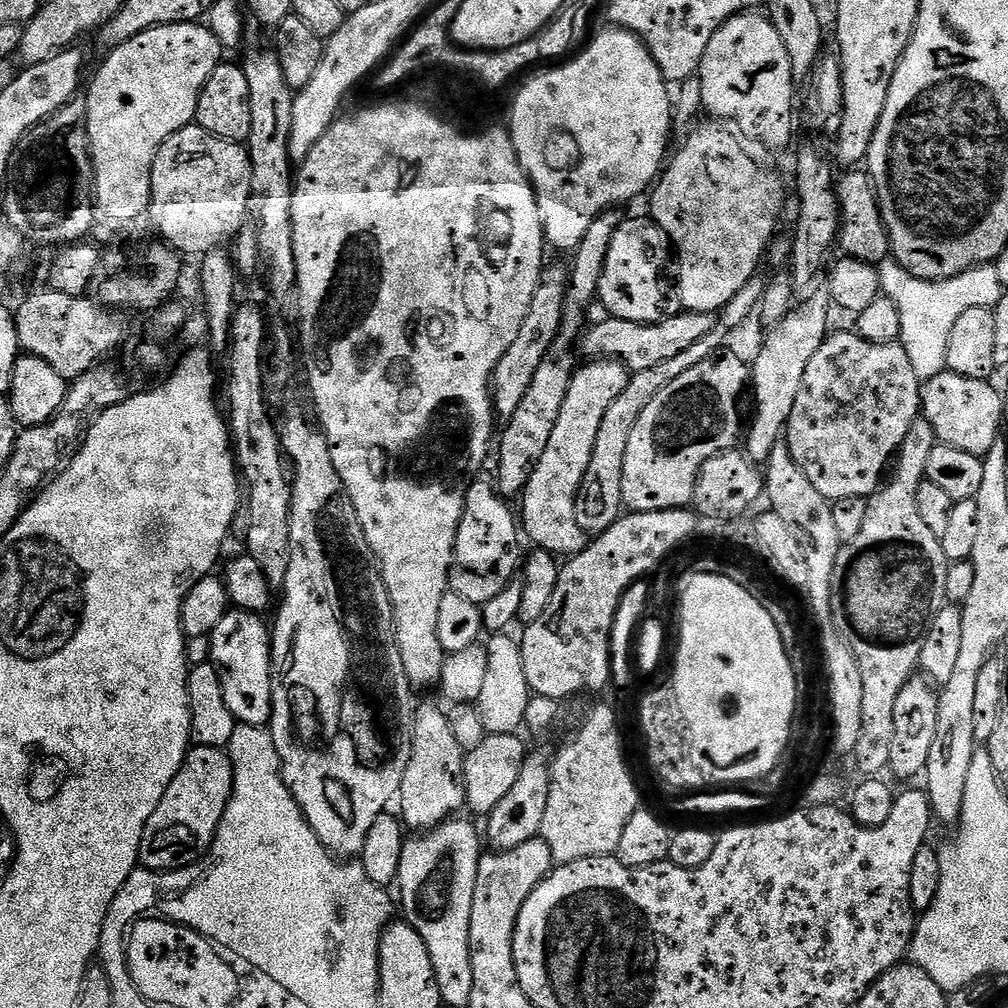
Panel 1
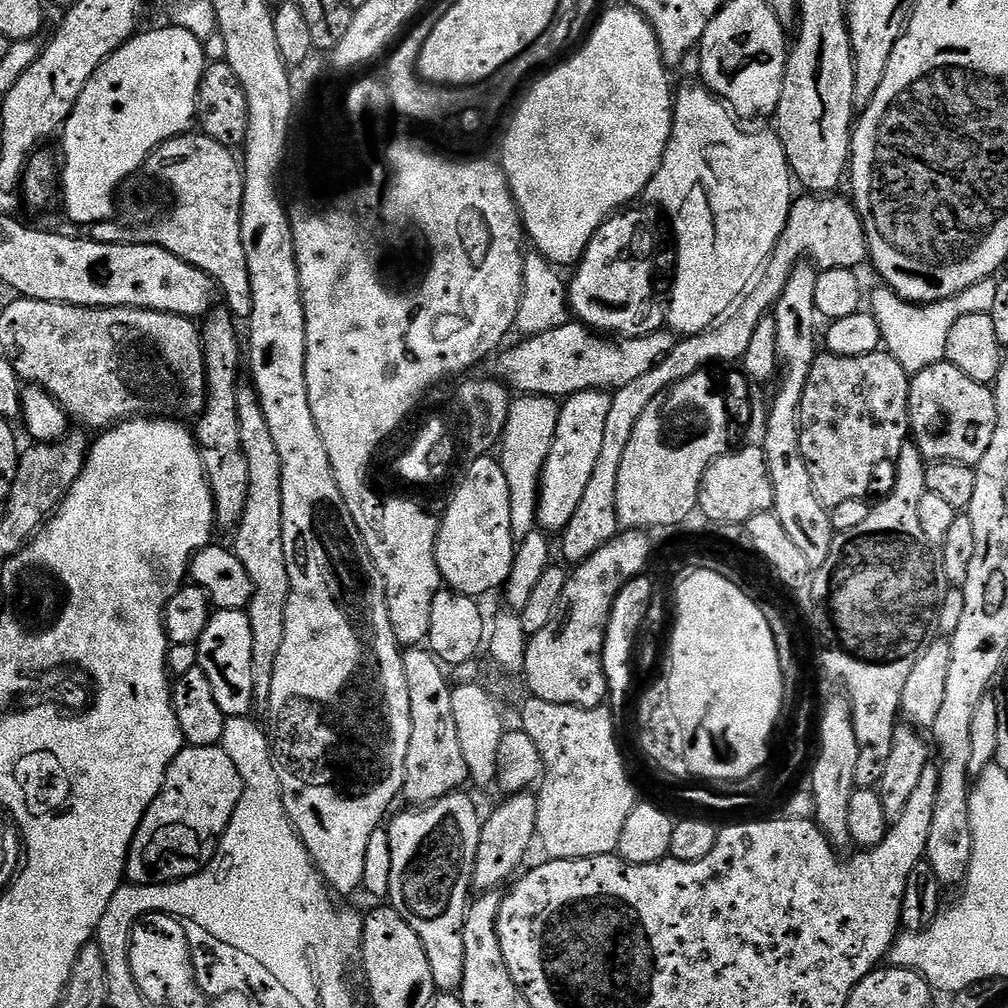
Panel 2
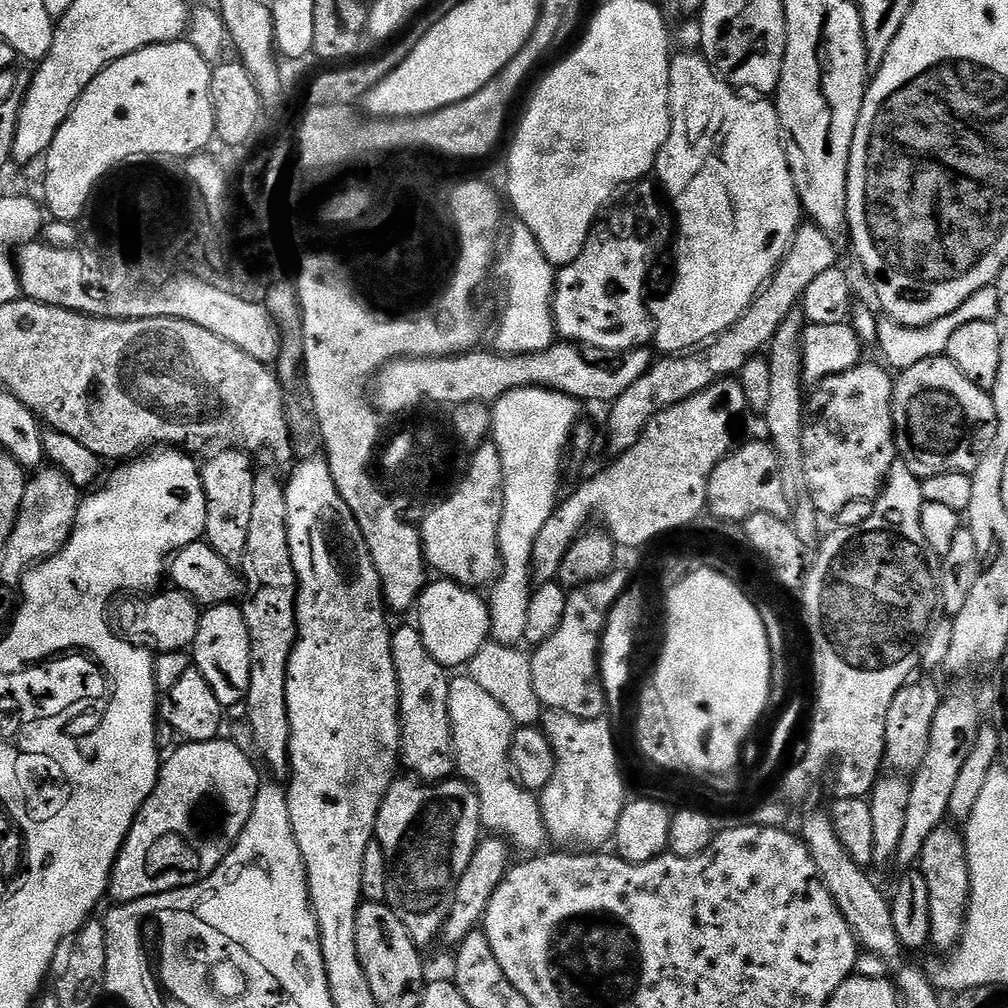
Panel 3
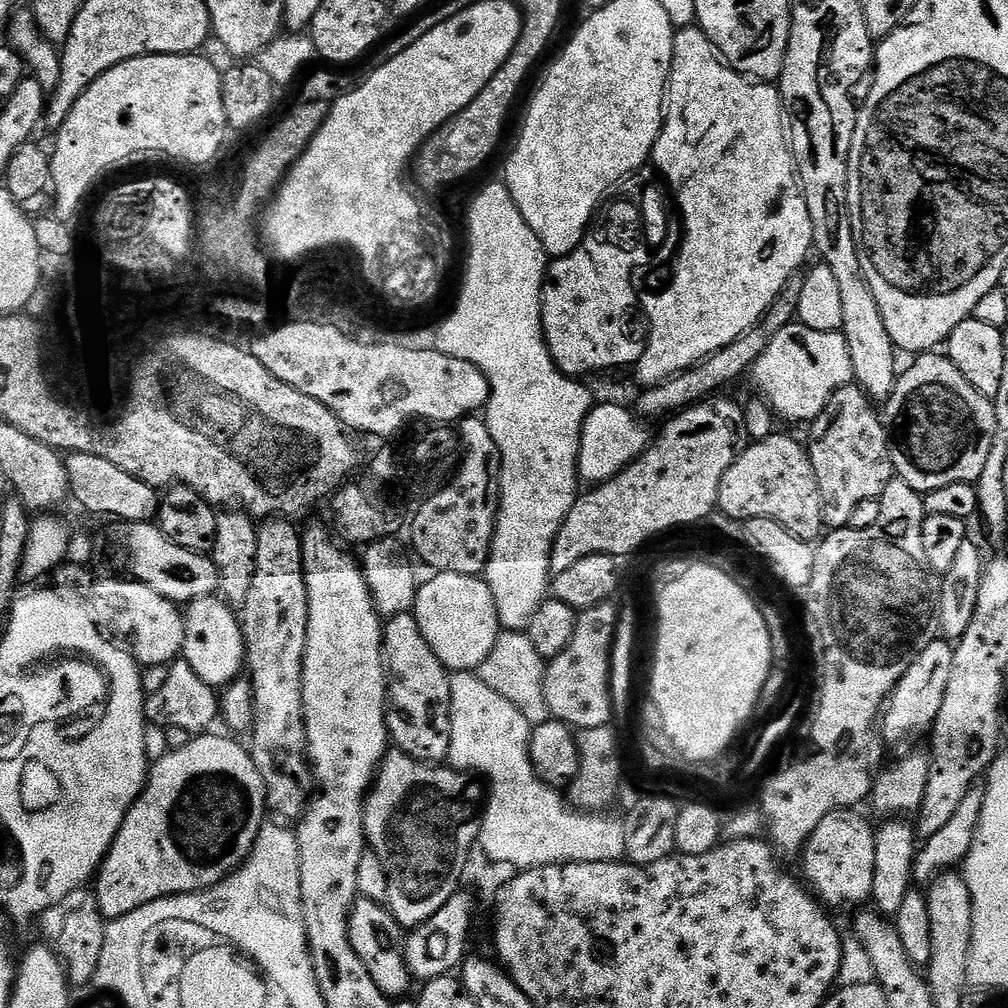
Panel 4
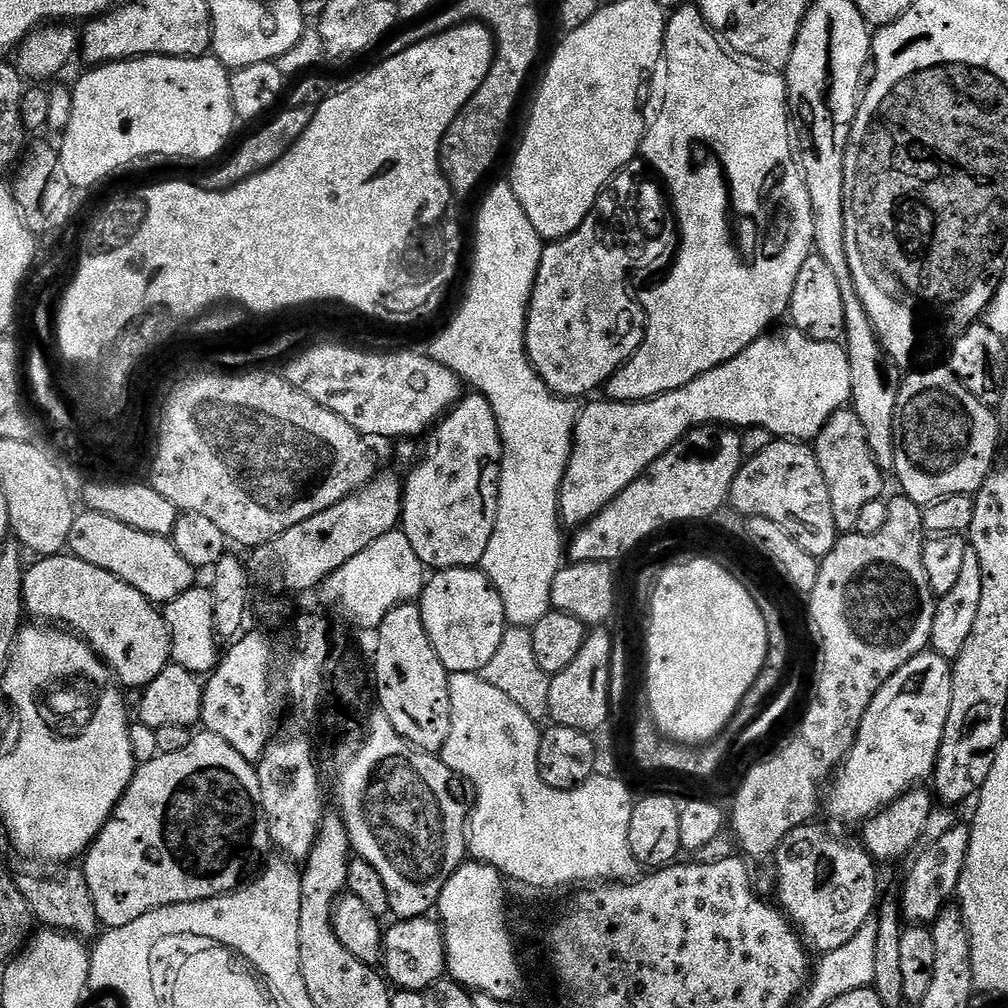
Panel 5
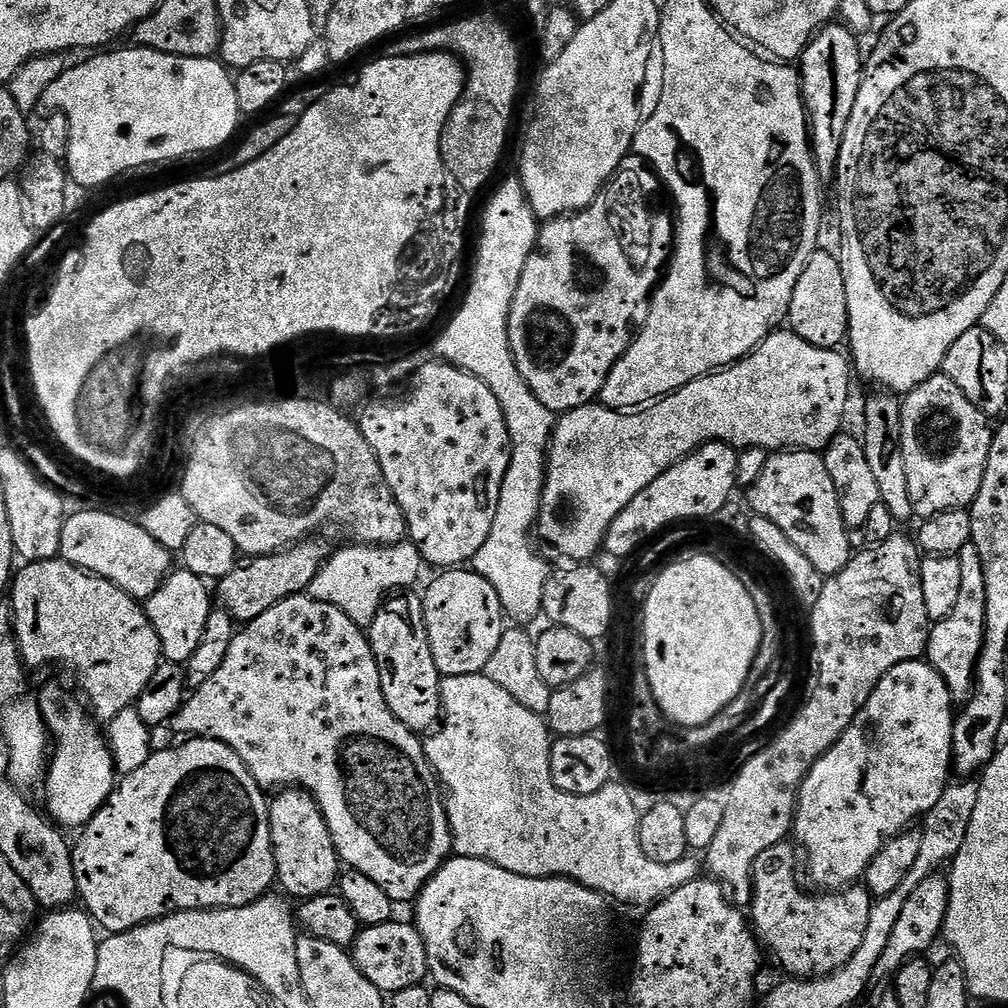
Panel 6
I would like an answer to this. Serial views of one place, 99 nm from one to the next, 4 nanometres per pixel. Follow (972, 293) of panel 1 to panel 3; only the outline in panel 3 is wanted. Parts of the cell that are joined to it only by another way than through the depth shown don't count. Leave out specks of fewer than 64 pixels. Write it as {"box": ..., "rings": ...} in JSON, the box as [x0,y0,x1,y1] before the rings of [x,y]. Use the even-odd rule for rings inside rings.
{"box":[876,286,999,370],"rings":[[[995,286],[983,288],[978,290],[978,294],[968,298],[958,310],[954,310],[954,314],[950,314],[946,318],[938,318],[938,322],[930,322],[924,328],[907,328],[905,324],[900,324],[897,320],[881,319],[876,335],[876,344],[878,349],[880,348],[881,354],[885,356],[883,359],[889,369],[903,370],[914,366],[914,362],[922,362],[926,358],[945,355],[950,342],[950,334],[954,330],[958,330],[958,326],[971,320],[995,321],[999,316],[998,290]]]}

